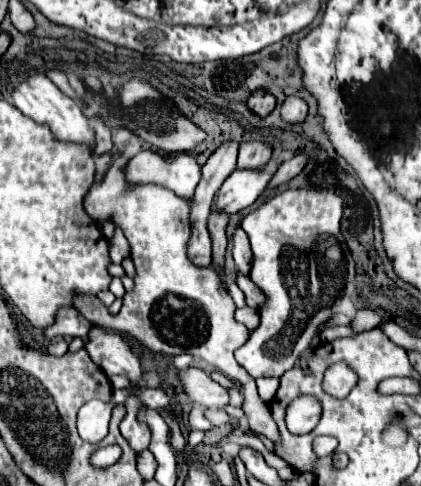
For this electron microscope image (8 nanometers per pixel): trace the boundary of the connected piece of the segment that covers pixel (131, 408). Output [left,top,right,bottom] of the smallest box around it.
[120,396,150,454]

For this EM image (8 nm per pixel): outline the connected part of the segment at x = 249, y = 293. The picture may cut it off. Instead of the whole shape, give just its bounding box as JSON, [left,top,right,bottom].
[236,274,266,308]

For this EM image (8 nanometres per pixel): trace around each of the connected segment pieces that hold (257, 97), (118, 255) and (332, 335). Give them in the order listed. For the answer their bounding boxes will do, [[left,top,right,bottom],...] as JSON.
[[246,92,276,118],[110,228,130,264],[320,326,354,342]]

